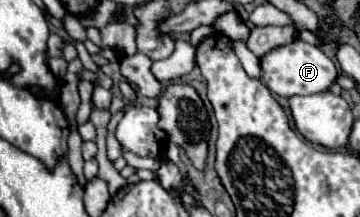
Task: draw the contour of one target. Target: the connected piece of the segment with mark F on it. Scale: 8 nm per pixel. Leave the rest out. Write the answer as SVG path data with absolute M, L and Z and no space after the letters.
M295 39L295 43L277 47L269 51L263 57L261 63L261 81L277 95L281 97L293 97L293 95L313 95L313 93L323 93L331 89L335 83L339 71L337 65L331 57L327 57L319 47L309 45L301 39Z

